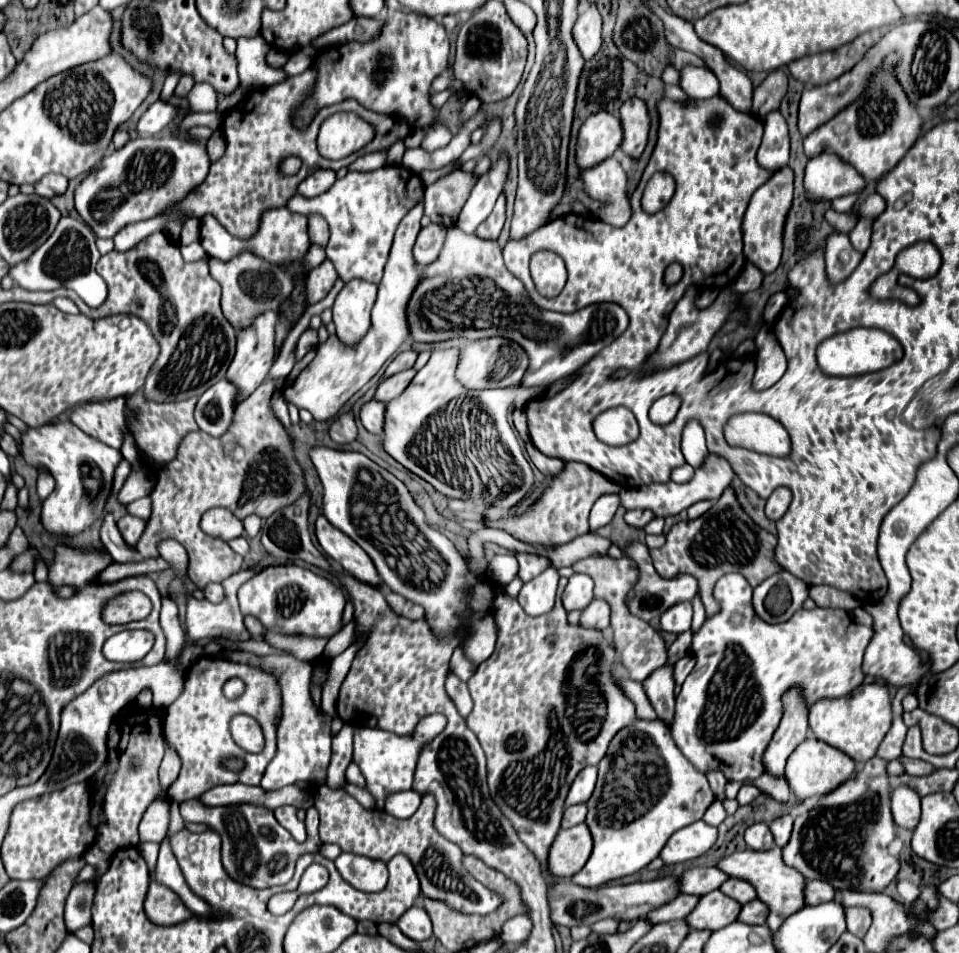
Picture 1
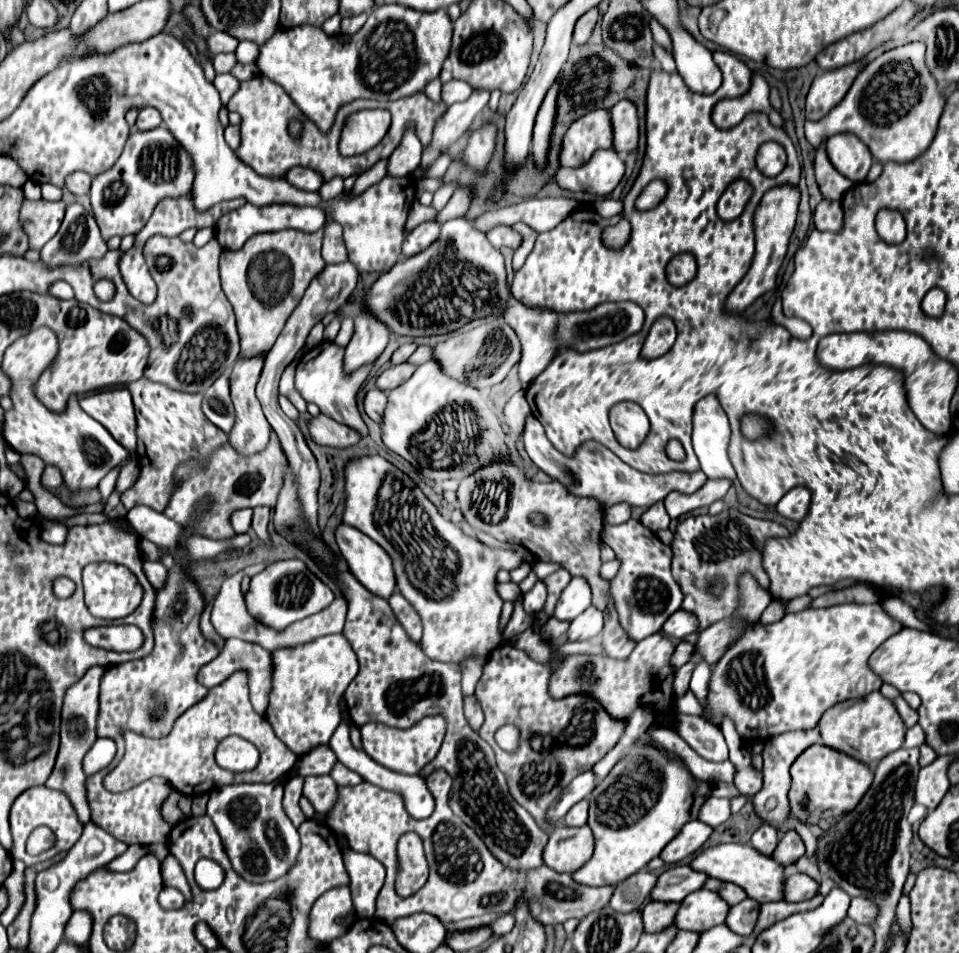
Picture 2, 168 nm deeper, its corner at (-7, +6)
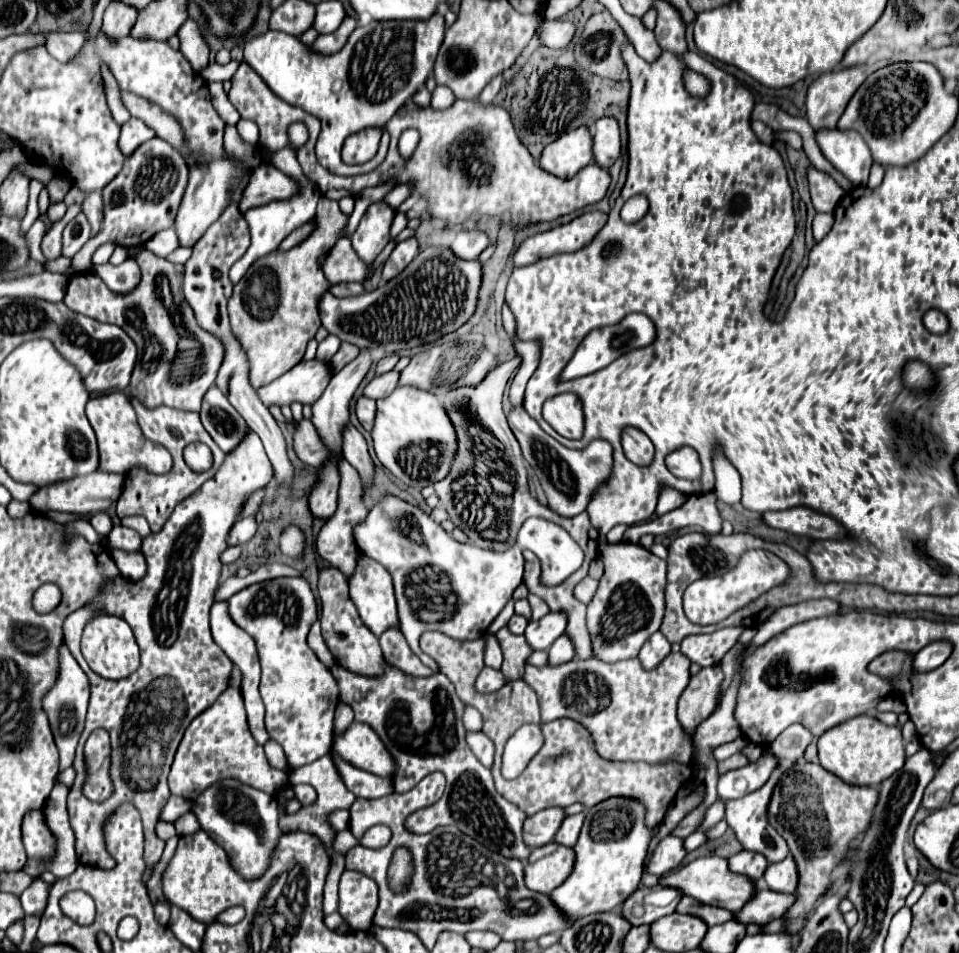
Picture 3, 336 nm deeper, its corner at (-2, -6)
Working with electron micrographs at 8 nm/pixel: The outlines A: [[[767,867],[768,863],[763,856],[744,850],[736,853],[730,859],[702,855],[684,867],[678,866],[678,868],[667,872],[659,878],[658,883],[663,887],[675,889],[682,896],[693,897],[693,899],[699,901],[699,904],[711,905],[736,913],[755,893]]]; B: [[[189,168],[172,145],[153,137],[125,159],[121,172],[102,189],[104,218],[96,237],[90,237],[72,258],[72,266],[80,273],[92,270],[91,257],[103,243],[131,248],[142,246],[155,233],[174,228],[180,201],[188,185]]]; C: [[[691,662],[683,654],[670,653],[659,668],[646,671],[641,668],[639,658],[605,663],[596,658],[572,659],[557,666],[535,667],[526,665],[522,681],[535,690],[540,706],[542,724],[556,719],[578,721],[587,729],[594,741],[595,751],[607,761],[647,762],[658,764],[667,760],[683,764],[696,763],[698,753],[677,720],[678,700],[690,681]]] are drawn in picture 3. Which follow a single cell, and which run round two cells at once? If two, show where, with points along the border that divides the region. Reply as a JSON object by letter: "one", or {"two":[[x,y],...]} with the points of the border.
{"A":{"two":[[727,859],[727,867],[730,870],[736,875],[744,876],[757,885]]},"B":"one","C":"one"}

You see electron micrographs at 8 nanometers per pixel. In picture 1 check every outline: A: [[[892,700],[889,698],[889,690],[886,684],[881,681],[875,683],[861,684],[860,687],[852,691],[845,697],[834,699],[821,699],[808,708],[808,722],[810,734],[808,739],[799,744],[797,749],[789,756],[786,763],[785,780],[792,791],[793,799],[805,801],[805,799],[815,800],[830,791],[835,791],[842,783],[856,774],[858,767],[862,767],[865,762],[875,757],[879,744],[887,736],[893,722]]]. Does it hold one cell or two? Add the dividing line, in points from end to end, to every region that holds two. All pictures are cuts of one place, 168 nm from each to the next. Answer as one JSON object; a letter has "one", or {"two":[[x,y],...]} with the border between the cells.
{"A":{"two":[[809,735],[838,748],[857,767]]}}

